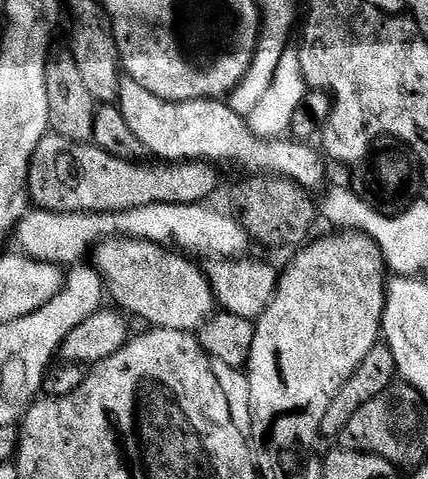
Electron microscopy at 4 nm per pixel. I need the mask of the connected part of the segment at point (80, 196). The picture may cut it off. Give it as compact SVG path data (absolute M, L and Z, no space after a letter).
M48 134L32 154L26 187L33 207L43 212L123 212L153 204L201 204L209 201L209 196L218 188L218 172L215 165L205 160L133 164L124 158L112 158L112 154L100 150L93 142L77 144L68 138Z

